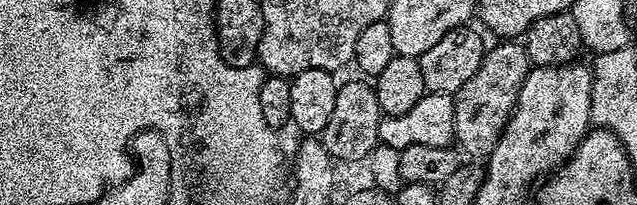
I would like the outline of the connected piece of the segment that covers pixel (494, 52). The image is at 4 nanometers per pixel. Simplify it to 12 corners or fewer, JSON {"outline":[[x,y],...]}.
{"outline":[[522,44],[490,46],[453,94],[471,159],[499,142],[533,68]]}

